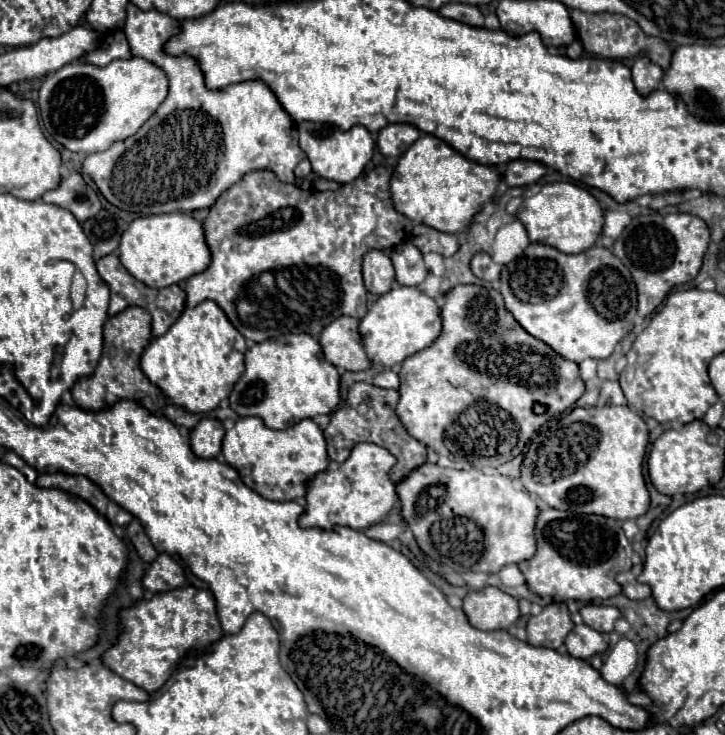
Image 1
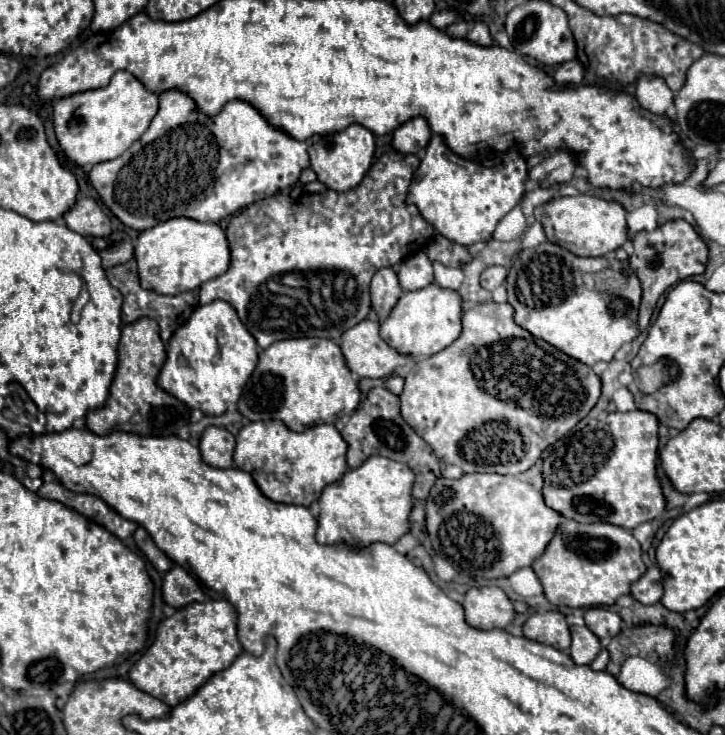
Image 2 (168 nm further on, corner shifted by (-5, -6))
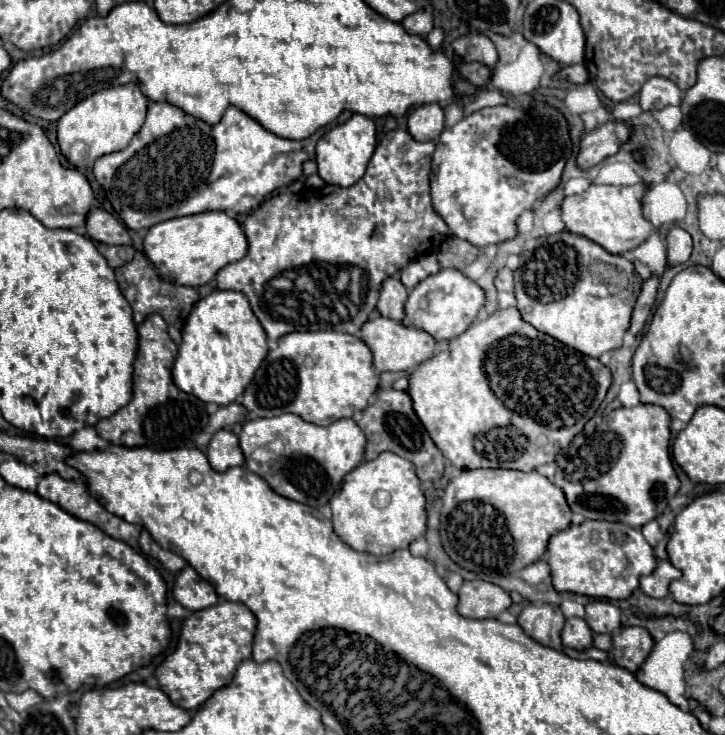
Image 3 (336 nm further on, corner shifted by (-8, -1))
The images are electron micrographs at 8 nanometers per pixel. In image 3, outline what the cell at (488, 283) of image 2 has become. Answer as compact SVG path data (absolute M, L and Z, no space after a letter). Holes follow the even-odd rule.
M501 268L495 276L495 286L497 286L497 290L513 292L513 272L509 268Z

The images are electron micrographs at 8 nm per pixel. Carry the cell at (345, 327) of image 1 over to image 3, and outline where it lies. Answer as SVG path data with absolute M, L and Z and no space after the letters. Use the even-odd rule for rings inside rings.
M383 316L371 318L361 326L361 340L369 346L373 354L373 366L379 372L411 372L415 366L427 360L437 346L437 342L427 332L401 326L399 322Z

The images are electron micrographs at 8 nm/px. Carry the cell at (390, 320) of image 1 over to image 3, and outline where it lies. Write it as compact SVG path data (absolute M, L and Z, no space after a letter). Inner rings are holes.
M443 268L437 274L419 282L409 292L409 298L405 302L405 318L401 320L401 324L407 328L425 330L437 342L451 340L463 334L473 324L481 304L483 304L483 290L473 280L469 280L459 270Z

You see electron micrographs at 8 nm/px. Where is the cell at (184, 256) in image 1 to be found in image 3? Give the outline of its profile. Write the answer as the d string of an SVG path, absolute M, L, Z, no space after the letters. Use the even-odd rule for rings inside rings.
M203 212L171 218L151 226L143 240L143 250L163 280L169 280L177 286L203 286L211 282L223 266L245 256L247 238L239 222L229 214Z

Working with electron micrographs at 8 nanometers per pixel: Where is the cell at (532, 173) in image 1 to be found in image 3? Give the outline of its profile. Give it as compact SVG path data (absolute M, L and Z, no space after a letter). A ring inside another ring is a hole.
M609 122L605 126L595 128L593 132L587 132L579 144L577 166L581 170L589 170L597 166L605 158L613 156L619 150L619 144L627 136L629 136L629 128L621 122Z

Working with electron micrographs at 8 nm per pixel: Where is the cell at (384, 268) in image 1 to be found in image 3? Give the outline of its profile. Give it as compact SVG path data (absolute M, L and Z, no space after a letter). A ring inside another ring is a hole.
M395 276L385 278L377 302L377 310L381 312L381 316L399 322L403 318L405 300L407 300L407 288L401 284L401 280Z

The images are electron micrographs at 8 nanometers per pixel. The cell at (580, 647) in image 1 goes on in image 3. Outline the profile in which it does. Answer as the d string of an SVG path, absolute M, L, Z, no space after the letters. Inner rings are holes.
M569 618L561 632L563 644L573 650L587 650L593 646L593 630L587 626L583 618Z

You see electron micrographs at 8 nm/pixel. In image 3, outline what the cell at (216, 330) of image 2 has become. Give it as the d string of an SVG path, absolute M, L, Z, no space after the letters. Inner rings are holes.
M213 290L209 296L201 298L193 306L193 310L183 326L181 336L183 336L183 340L181 340L179 354L173 364L173 382L183 392L193 394L203 402L215 402L219 406L227 406L227 404L235 402L237 396L243 394L243 390L253 380L257 368L261 366L261 362L269 350L265 330L261 328L259 320L251 312L249 300L241 292L235 292L235 290Z

